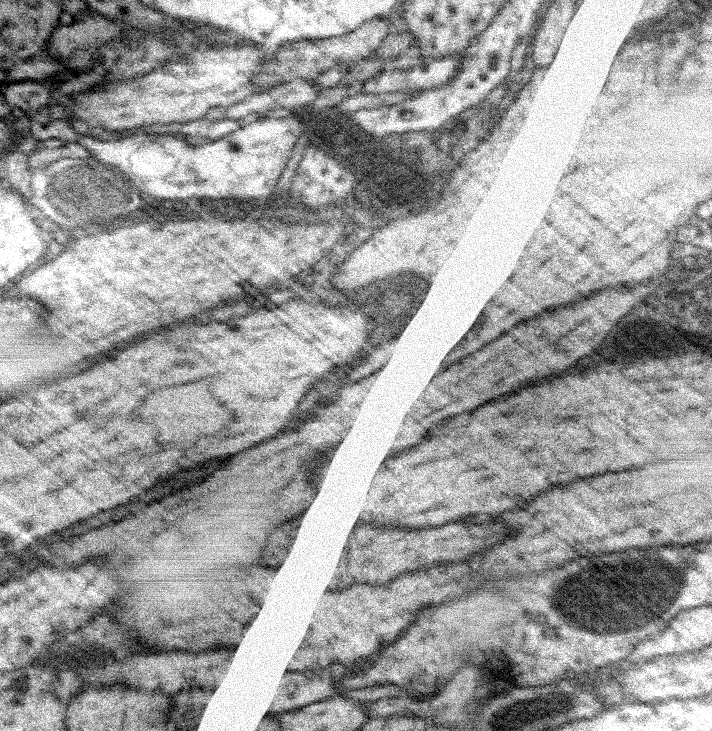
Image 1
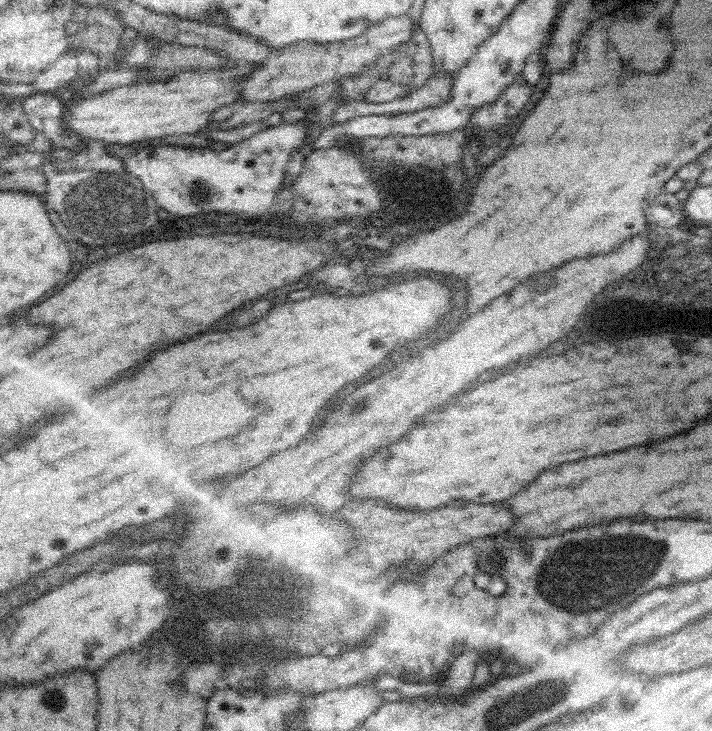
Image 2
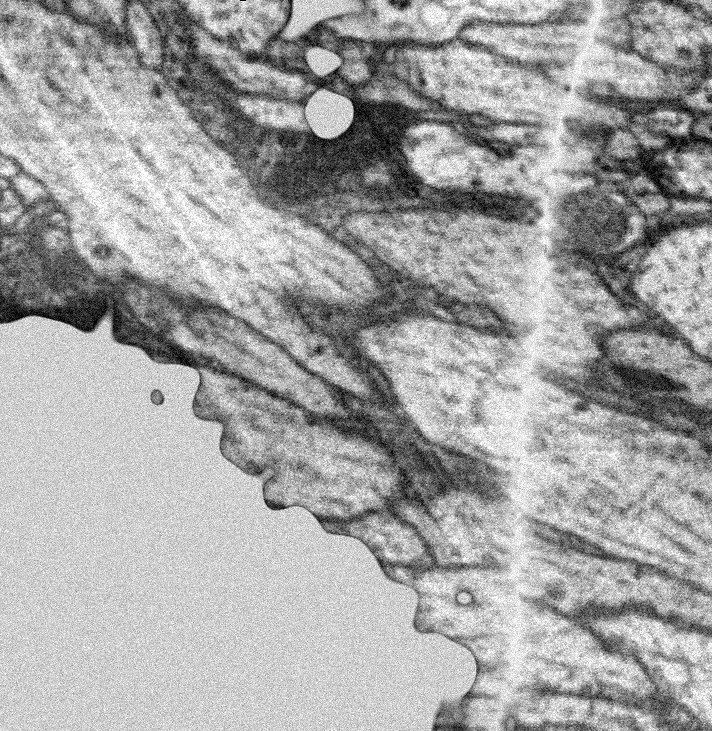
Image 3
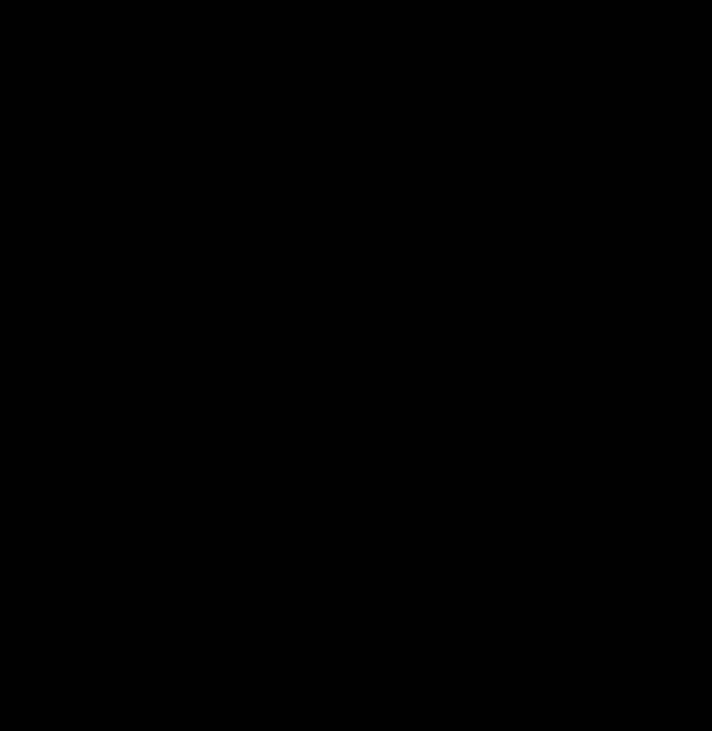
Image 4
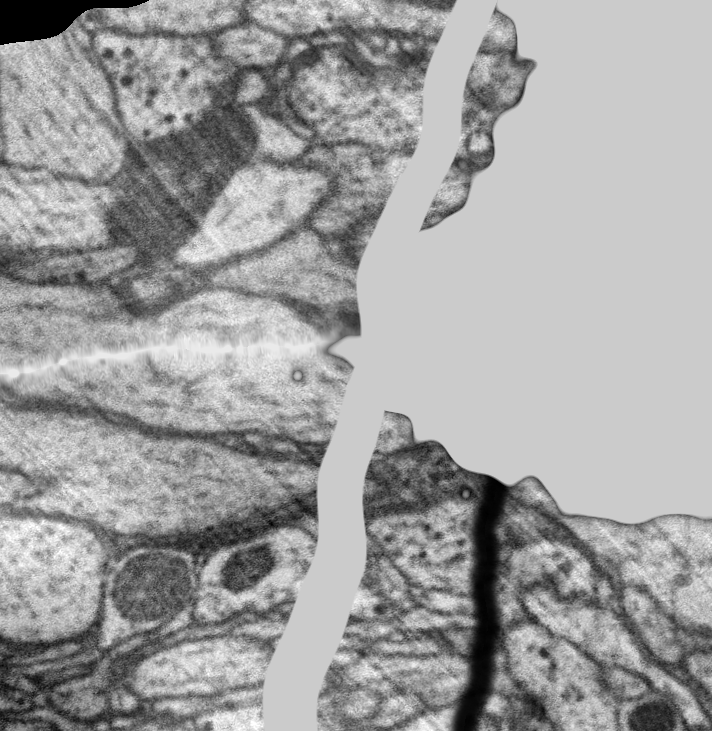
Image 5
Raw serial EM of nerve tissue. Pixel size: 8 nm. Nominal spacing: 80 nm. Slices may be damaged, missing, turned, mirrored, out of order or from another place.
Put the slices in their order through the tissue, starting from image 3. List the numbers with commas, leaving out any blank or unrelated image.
3, 1, 2, 5

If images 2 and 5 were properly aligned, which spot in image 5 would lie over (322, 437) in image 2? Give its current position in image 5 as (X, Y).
(301, 298)

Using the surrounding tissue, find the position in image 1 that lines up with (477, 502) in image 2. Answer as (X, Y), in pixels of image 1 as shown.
(493, 513)

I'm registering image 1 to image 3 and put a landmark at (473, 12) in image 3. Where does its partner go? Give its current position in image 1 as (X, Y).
(225, 11)

